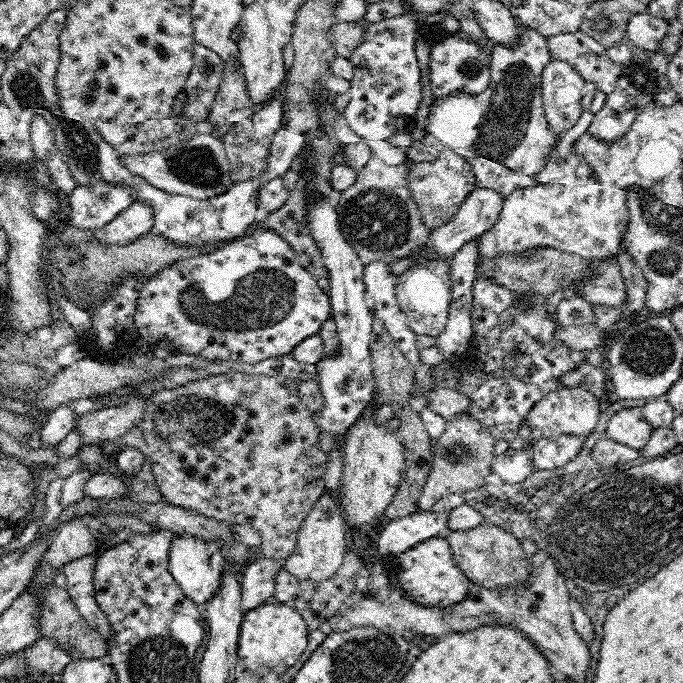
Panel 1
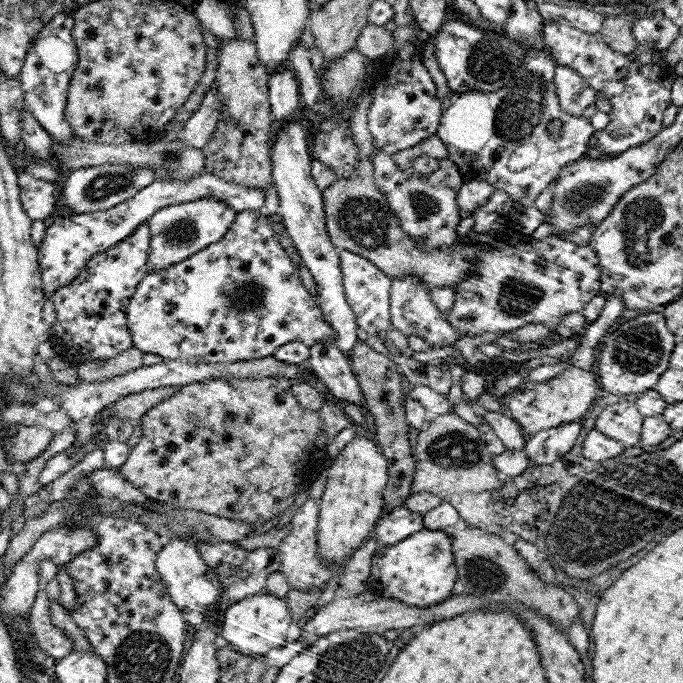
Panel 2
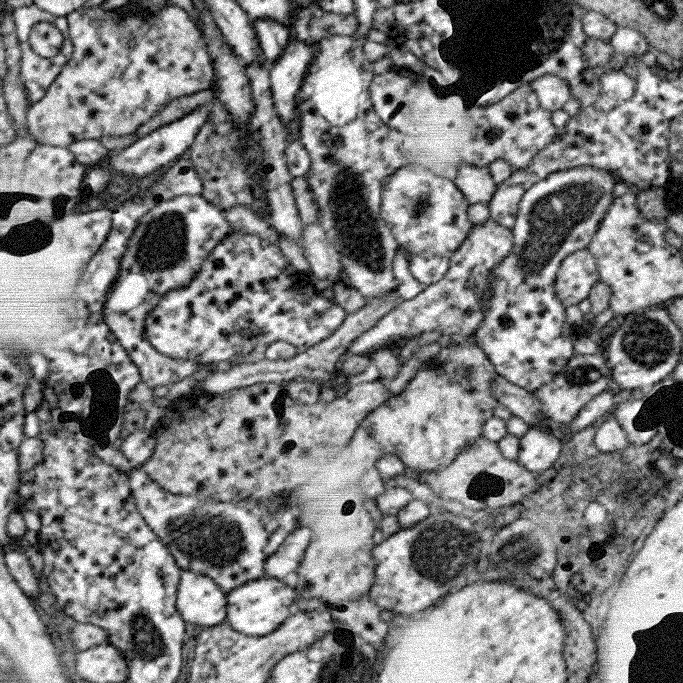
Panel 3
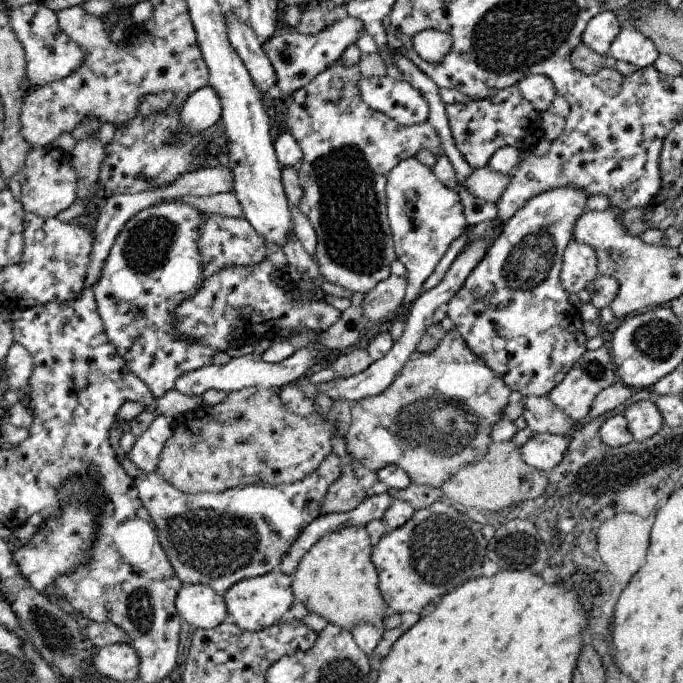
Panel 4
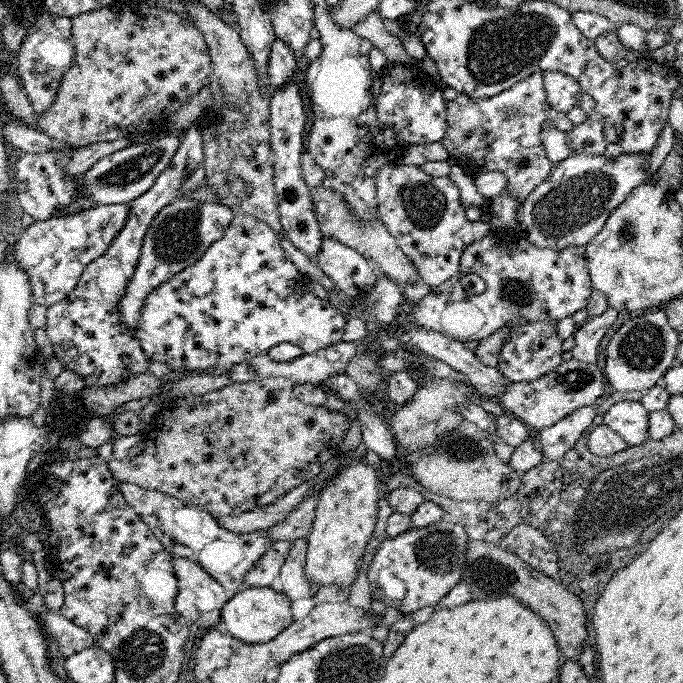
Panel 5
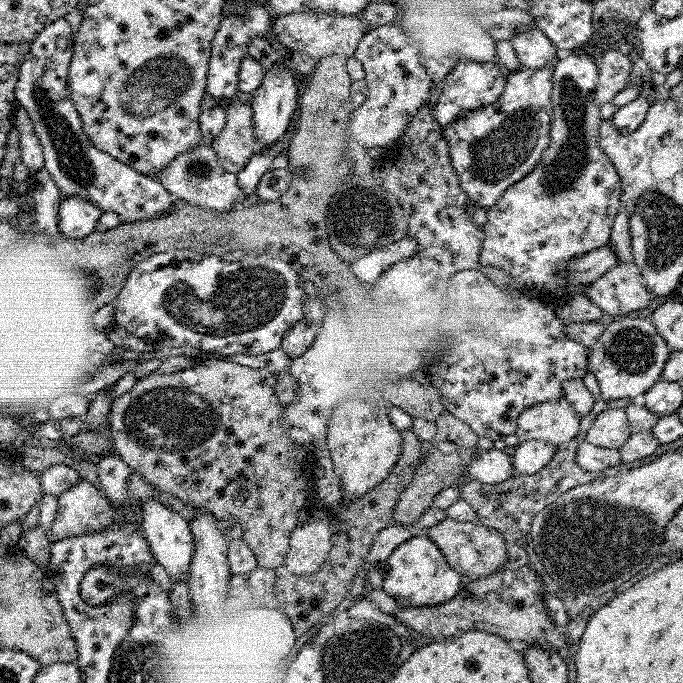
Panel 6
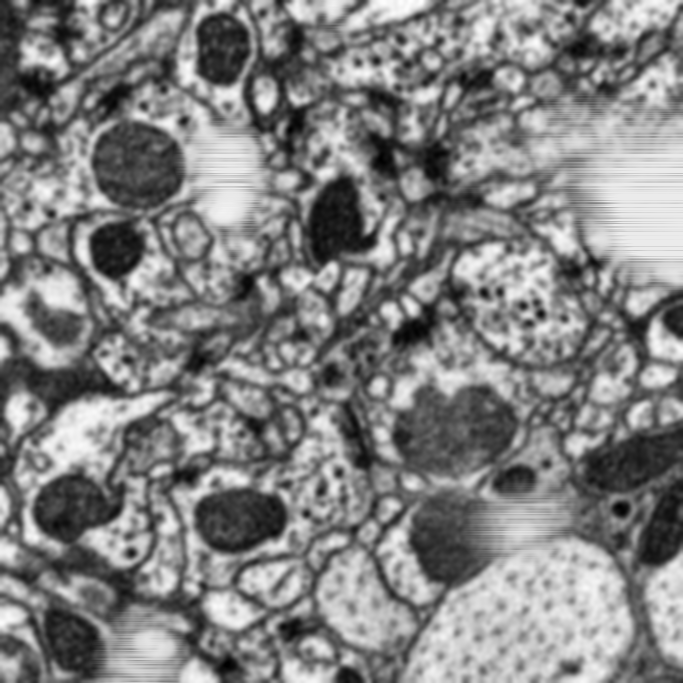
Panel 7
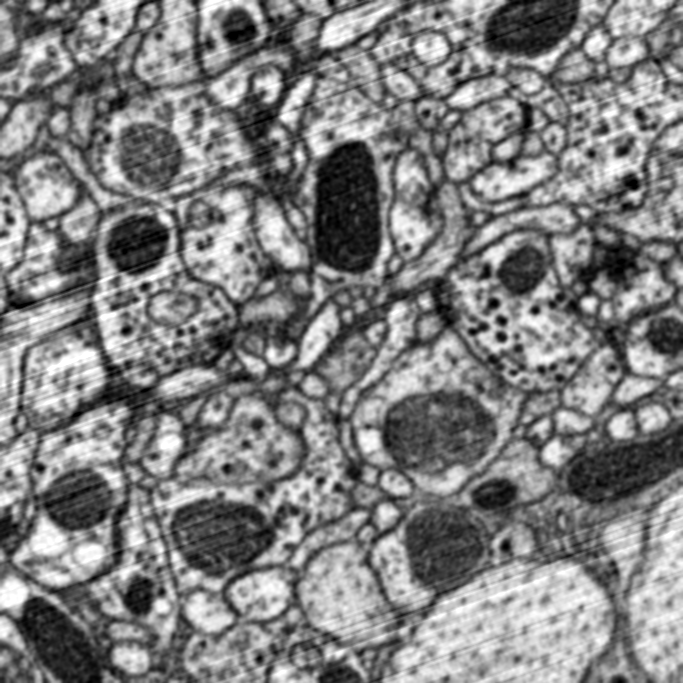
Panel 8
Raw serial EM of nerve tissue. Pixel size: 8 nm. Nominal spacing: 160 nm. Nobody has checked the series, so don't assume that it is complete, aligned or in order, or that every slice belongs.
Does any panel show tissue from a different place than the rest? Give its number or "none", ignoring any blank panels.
none

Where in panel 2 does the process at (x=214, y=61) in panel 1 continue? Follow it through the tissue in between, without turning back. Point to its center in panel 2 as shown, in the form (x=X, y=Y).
(x=197, y=132)

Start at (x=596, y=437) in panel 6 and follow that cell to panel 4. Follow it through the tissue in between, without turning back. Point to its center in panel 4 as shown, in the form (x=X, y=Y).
(x=644, y=421)

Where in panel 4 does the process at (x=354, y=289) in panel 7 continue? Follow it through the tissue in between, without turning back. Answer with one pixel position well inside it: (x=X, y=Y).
(x=243, y=373)

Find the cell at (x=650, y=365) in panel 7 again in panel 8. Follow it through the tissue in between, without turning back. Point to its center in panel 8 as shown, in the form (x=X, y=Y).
(x=633, y=388)

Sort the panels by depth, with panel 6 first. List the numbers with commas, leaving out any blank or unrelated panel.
6, 1, 2, 5, 3, 4, 8, 7

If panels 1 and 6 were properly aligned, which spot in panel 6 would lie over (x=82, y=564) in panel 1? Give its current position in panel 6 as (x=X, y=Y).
(x=68, y=562)

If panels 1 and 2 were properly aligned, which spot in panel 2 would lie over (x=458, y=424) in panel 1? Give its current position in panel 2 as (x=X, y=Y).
(x=444, y=422)

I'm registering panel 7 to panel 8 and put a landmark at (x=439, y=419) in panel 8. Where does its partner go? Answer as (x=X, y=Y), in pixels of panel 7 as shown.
(x=448, y=411)

